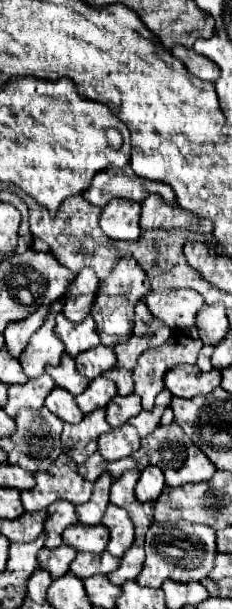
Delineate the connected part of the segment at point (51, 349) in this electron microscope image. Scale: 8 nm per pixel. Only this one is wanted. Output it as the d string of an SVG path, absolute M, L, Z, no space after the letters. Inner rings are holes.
M63 297L57 299L53 305L49 305L49 315L45 319L45 325L37 331L37 335L31 337L29 345L21 353L19 361L27 377L37 377L45 373L47 365L57 365L63 355L63 343L55 333L55 317L63 311Z

